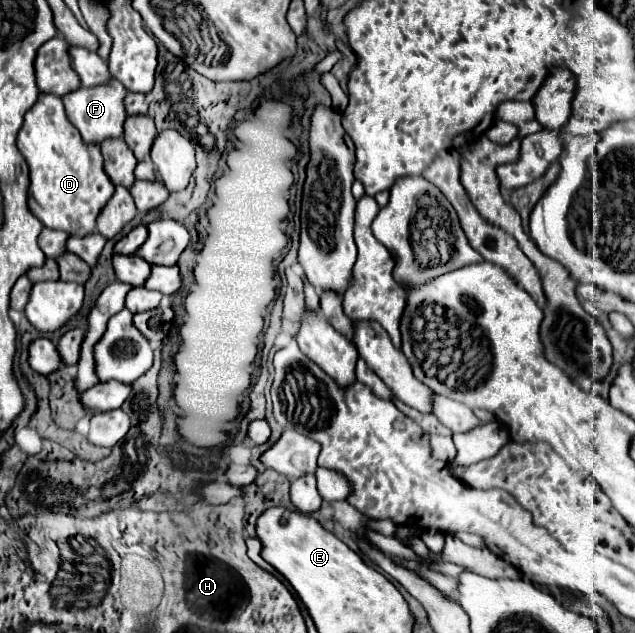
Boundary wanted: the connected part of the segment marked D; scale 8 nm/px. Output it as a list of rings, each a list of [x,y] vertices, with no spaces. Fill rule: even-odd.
[[[42,93],[38,97],[38,103],[26,113],[24,127],[18,135],[18,149],[24,155],[28,167],[30,167],[30,189],[28,189],[28,205],[32,213],[50,229],[66,231],[68,235],[84,237],[88,233],[94,233],[96,229],[96,217],[106,207],[108,199],[114,193],[114,185],[108,179],[108,175],[102,169],[102,155],[100,147],[86,145],[80,135],[76,135],[76,127],[68,123],[68,117],[64,115],[64,105],[60,103],[60,97]]]

